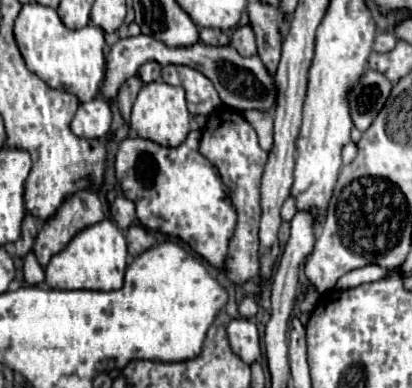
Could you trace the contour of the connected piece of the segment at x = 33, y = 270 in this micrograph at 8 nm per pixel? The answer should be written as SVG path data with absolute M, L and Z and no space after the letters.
M29 253L29 255L25 257L25 267L23 267L23 271L25 271L25 281L27 281L29 285L39 285L39 283L45 281L45 271L43 271L43 267L37 263L37 259L35 259L33 253Z

